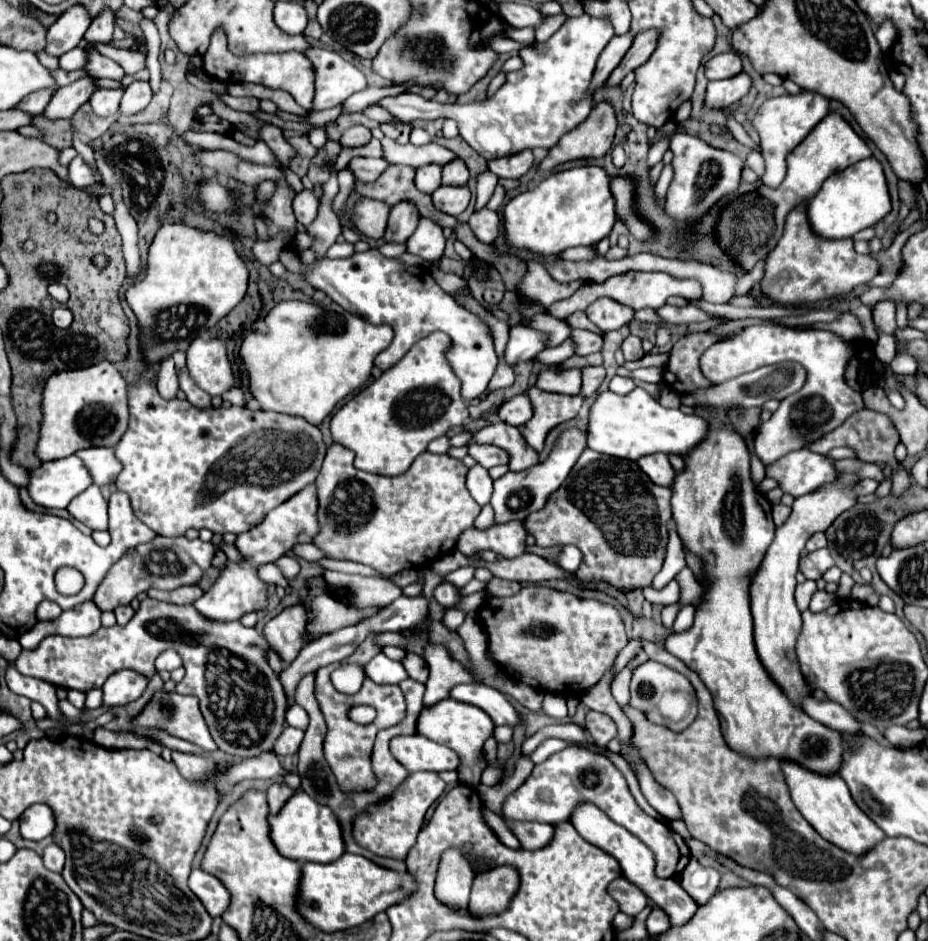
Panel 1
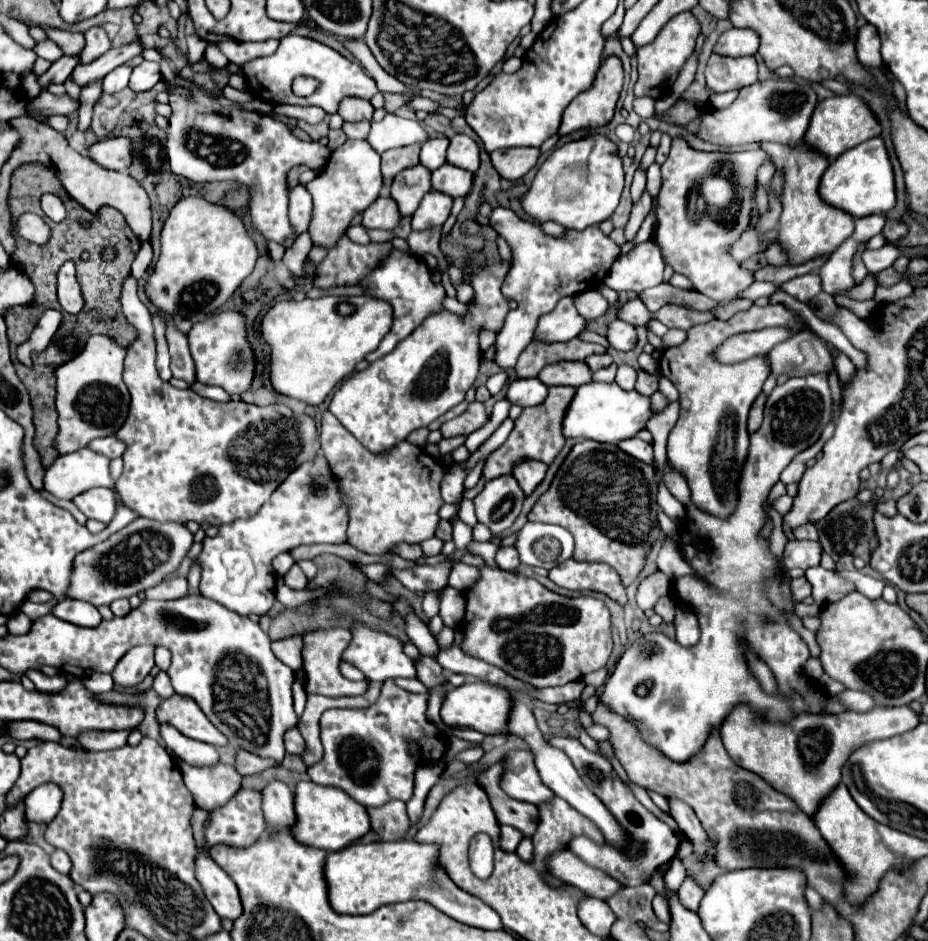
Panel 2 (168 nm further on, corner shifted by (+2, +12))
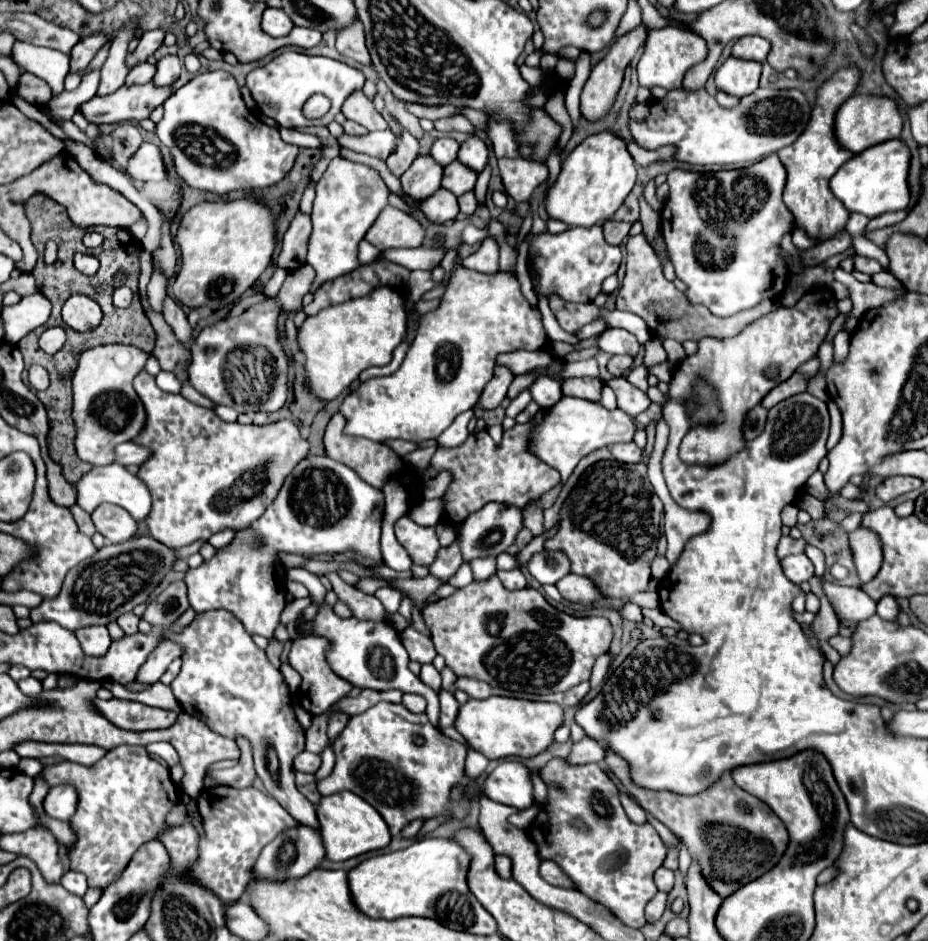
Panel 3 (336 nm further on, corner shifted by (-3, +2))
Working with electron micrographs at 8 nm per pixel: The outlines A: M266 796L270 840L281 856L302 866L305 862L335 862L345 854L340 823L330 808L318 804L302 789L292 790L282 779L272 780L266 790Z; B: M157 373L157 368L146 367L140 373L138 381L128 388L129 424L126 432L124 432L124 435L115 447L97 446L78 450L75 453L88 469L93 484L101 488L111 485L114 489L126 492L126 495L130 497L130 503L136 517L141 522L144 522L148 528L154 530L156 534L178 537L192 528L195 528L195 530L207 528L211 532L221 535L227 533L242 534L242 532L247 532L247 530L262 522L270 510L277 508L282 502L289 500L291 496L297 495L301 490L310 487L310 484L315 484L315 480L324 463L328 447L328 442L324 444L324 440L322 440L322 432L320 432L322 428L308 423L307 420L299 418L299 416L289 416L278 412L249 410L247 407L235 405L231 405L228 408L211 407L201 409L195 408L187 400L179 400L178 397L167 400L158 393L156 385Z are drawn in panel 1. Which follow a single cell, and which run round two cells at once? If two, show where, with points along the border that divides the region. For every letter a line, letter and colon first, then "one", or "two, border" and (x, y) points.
A: two, border (295, 791), (276, 813), (269, 813)
B: two, border (114, 447), (115, 457), (122, 467), (113, 486)

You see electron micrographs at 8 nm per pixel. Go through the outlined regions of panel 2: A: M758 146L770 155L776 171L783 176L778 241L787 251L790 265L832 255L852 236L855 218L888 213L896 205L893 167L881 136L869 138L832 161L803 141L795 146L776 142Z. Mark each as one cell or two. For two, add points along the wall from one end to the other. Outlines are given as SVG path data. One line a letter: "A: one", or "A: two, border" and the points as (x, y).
A: two, border (830, 160), (821, 175), (818, 193), (827, 203), (844, 209), (854, 219)

